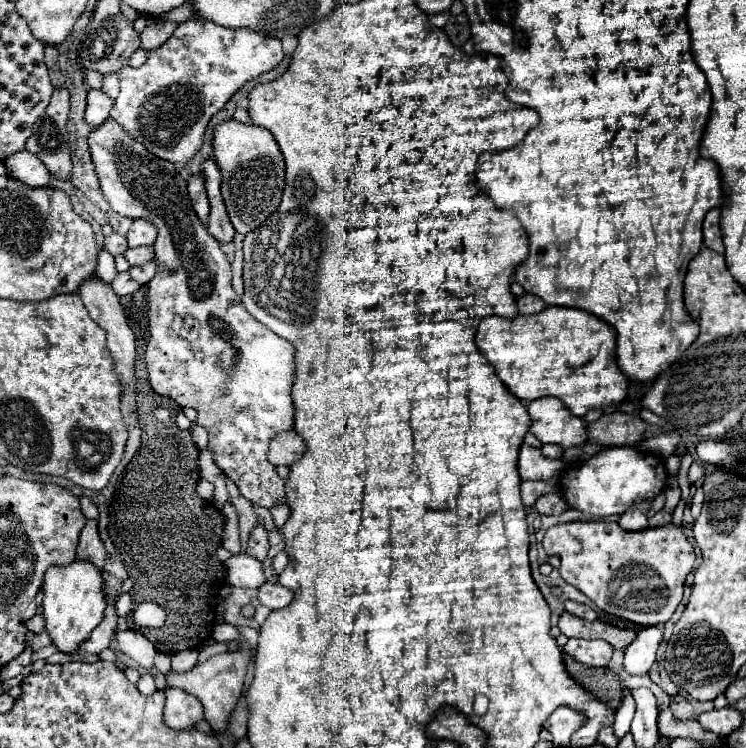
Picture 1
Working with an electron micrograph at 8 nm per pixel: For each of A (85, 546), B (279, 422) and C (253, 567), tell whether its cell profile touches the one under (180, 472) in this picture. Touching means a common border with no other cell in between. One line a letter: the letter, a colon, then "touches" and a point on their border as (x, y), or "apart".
A: touches (102, 544)
B: touches (163, 395)
C: touches (225, 573)

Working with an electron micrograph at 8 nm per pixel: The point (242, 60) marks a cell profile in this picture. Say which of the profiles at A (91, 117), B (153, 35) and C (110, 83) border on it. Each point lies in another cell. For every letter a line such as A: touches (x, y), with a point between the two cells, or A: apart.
A: touches (110, 109)
B: touches (165, 42)
C: touches (119, 86)

